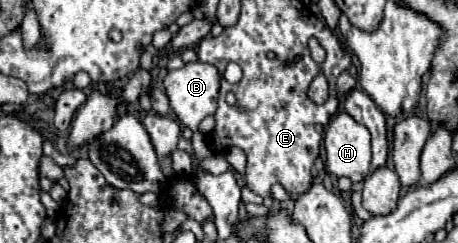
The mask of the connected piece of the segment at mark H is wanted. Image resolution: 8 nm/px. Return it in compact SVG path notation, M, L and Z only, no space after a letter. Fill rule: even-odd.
M337 113L325 131L325 167L337 177L363 181L371 171L371 135L349 113Z

